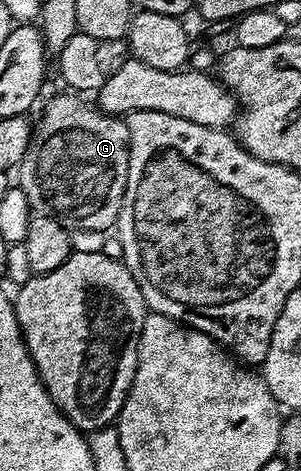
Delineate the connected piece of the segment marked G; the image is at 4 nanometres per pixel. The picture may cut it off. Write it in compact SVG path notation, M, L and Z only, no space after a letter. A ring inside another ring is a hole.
M71 91L53 98L34 122L31 142L17 166L17 187L25 191L32 214L57 219L68 231L110 230L118 222L127 186L131 150L127 122L91 105Z

